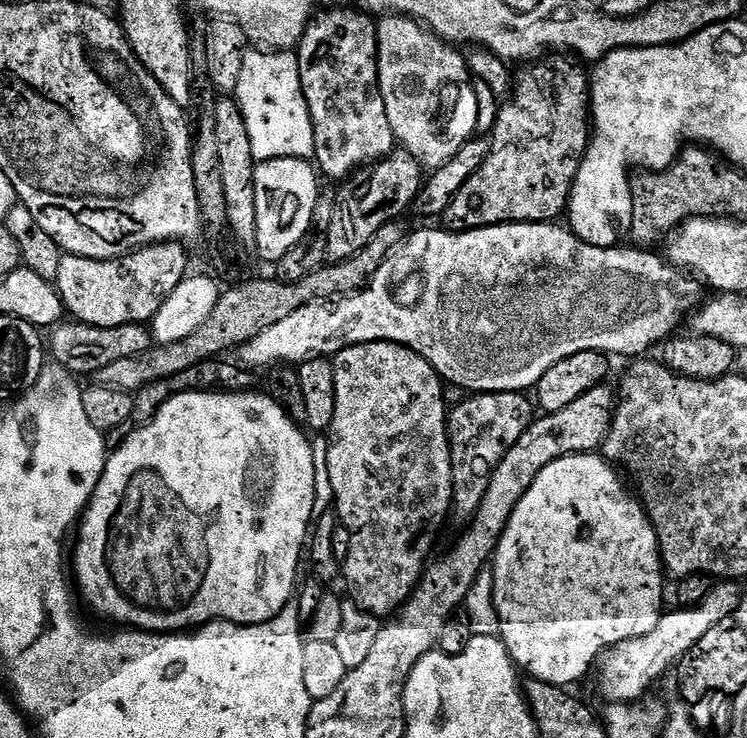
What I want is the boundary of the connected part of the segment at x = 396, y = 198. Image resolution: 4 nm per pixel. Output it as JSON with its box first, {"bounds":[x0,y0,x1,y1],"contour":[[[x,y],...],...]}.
{"bounds":[328,151,426,262],"contour":[[[393,151],[391,156],[369,164],[367,168],[355,173],[351,181],[352,189],[338,196],[338,203],[334,208],[334,226],[328,232],[328,260],[335,262],[350,258],[382,226],[399,221],[404,211],[411,209],[416,202],[416,196],[426,180],[425,169],[409,152]]]}

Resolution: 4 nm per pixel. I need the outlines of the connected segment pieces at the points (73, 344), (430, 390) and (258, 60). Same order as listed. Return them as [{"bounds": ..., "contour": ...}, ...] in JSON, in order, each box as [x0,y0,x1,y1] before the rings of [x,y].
[{"bounds":[46,322,154,378],"contour":[[[61,322],[51,329],[50,335],[46,344],[50,349],[51,359],[80,378],[91,377],[98,370],[106,370],[106,366],[111,366],[122,358],[134,358],[134,354],[142,354],[154,344],[151,331],[144,324],[99,328],[79,322]]]},{"bounds":[327,340,452,618],"contour":[[[379,340],[369,344],[359,344],[353,348],[344,348],[334,357],[334,382],[336,383],[337,404],[334,405],[334,422],[327,433],[328,439],[328,480],[332,483],[332,496],[336,499],[334,511],[339,523],[350,532],[350,552],[342,564],[342,580],[348,583],[351,603],[377,618],[392,618],[400,611],[412,596],[417,584],[420,583],[429,563],[428,555],[436,544],[436,535],[444,528],[452,506],[452,443],[448,440],[449,405],[444,405],[445,385],[440,375],[413,348],[405,344],[395,344],[389,340]]]},{"bounds":[234,49,315,163],"contour":[[[247,49],[234,96],[246,118],[257,163],[282,158],[311,161],[315,157],[314,126],[300,81],[300,61],[291,51]]]}]

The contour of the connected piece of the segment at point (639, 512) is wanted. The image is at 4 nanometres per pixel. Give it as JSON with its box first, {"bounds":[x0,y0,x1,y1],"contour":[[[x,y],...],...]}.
{"bounds":[491,454,666,686],"contour":[[[585,454],[582,456],[563,456],[558,462],[550,462],[538,478],[526,490],[522,502],[514,510],[506,530],[496,547],[496,555],[491,569],[494,576],[493,600],[497,608],[498,618],[501,620],[500,639],[512,655],[512,663],[521,673],[527,674],[531,679],[559,684],[561,686],[573,686],[592,668],[592,663],[599,661],[608,649],[615,644],[621,644],[627,640],[634,640],[648,636],[654,626],[658,626],[664,605],[664,580],[666,573],[660,559],[660,544],[656,541],[656,532],[648,520],[648,513],[644,511],[643,503],[639,499],[630,498],[624,484],[619,480],[617,469],[609,464],[600,454]]]}

